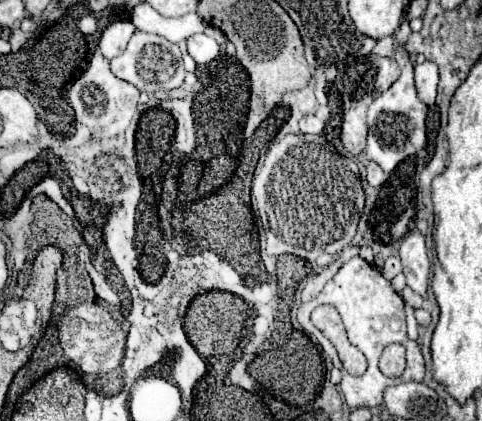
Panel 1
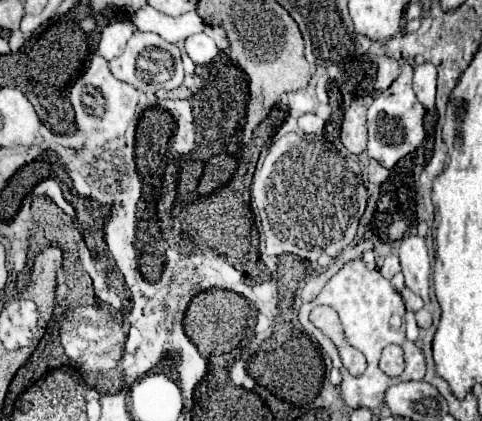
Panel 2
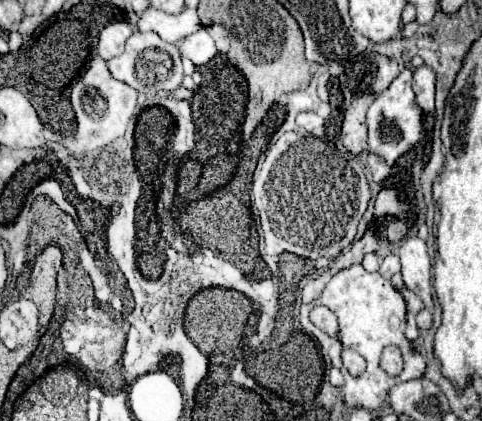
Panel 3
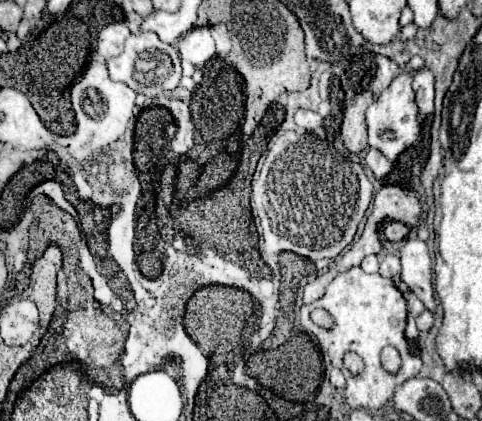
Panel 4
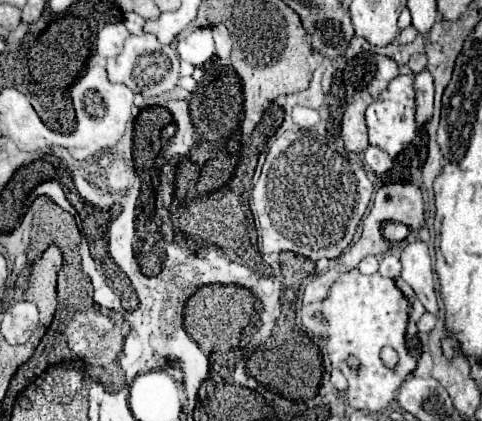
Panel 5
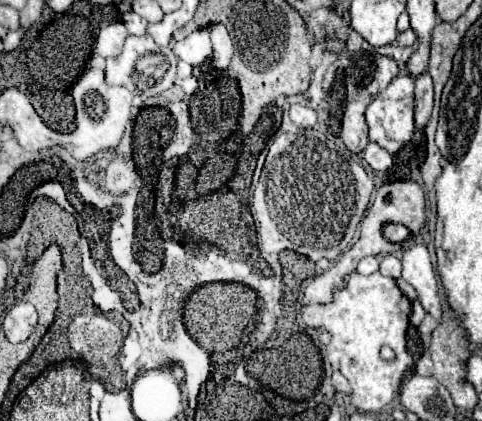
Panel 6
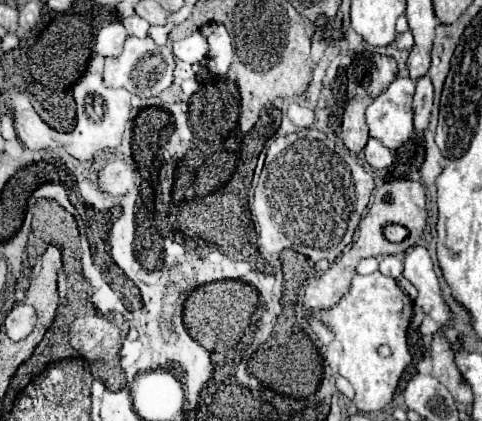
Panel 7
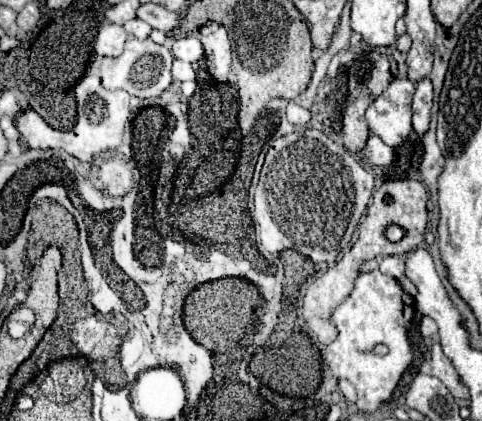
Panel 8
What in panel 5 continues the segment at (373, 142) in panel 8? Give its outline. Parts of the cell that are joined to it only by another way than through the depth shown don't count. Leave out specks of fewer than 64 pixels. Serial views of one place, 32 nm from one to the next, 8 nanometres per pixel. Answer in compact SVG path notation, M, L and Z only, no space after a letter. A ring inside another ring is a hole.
M368 146L366 148L366 152L364 152L364 160L366 160L366 164L376 172L376 174L384 174L384 172L388 172L390 168L392 168L392 158L384 152L384 150L380 150L380 148L376 148L376 146Z

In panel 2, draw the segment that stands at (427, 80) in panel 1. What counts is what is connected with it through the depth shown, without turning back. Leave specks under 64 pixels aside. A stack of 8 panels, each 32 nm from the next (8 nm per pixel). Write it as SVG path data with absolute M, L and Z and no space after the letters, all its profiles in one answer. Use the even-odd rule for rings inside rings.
M420 64L414 66L414 92L420 104L424 104L426 110L434 108L434 96L436 96L436 68L432 64Z

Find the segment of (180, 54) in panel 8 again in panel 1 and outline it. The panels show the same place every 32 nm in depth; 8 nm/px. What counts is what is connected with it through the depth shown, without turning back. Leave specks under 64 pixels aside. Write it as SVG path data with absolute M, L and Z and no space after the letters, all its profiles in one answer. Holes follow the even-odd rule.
M194 34L186 42L186 52L194 58L196 64L208 64L220 54L220 46L208 34Z

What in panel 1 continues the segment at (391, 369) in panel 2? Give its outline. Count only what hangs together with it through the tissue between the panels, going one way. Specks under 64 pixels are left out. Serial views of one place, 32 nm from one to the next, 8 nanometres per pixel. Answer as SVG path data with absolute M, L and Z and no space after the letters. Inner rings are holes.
M390 344L382 352L379 369L388 376L388 378L398 378L404 372L406 366L405 348L401 344Z

